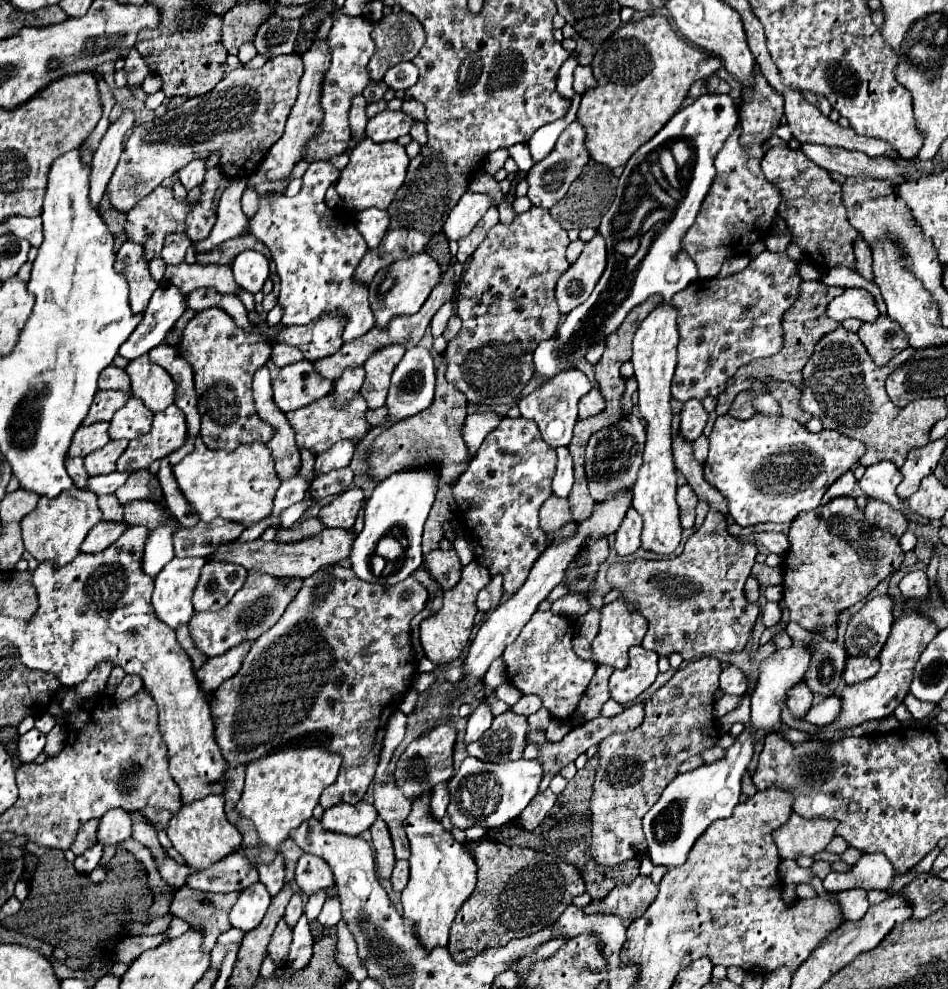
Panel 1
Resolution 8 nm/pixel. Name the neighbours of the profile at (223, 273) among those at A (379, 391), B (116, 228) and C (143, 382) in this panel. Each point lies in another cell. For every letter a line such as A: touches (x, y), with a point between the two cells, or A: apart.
A: apart
B: apart
C: apart

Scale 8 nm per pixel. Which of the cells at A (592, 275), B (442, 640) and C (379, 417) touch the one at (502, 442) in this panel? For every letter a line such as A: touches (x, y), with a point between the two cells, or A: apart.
A: apart
B: touches (484, 566)
C: apart

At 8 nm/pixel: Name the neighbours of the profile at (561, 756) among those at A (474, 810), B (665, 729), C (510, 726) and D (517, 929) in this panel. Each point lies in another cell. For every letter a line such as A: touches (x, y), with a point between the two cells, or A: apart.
A: touches (540, 765)
B: touches (626, 730)
C: touches (526, 734)
D: apart

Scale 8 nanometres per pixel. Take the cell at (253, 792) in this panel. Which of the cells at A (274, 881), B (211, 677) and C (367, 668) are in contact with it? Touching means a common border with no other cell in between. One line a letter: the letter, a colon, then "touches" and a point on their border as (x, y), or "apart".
A: touches (267, 862)
B: apart
C: touches (337, 773)

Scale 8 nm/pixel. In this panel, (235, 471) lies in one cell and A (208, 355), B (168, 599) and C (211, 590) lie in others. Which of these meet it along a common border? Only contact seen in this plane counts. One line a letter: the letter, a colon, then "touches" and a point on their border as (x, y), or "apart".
A: touches (227, 450)
B: apart
C: apart

